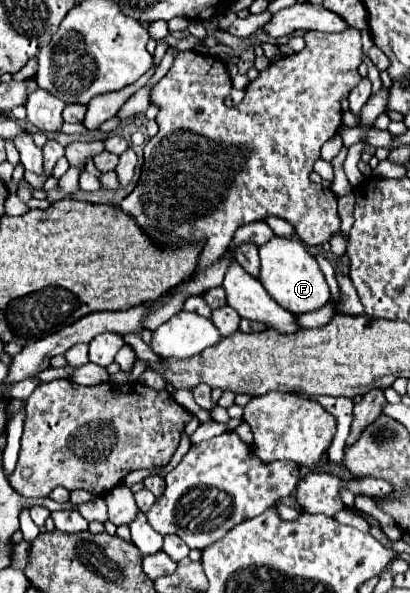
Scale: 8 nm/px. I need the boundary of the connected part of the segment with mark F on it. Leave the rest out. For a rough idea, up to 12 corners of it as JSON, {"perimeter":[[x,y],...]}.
{"perimeter":[[299,239],[259,247],[259,281],[283,309],[309,313],[331,299]]}

